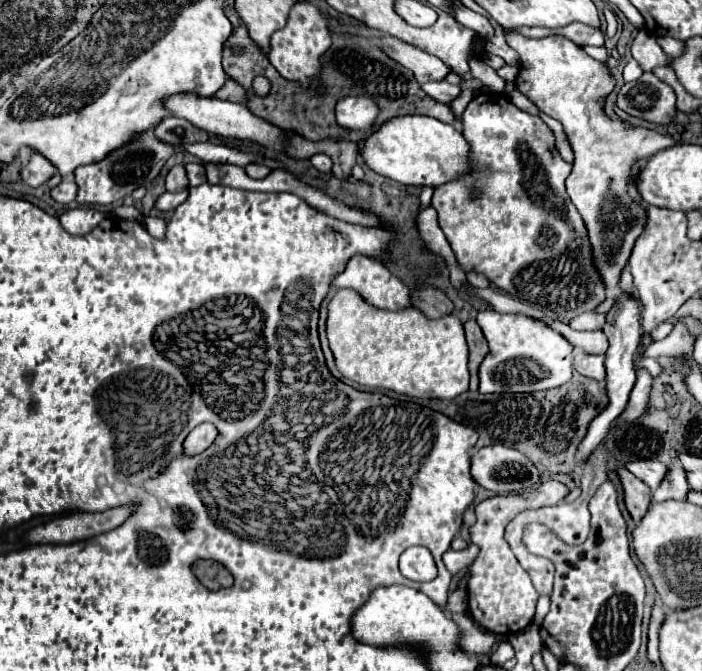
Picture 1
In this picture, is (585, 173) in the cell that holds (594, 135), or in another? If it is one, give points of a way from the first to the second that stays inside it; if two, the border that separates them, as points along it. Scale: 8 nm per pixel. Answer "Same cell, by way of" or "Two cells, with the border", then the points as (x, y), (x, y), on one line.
Same cell, by way of (582, 154)

